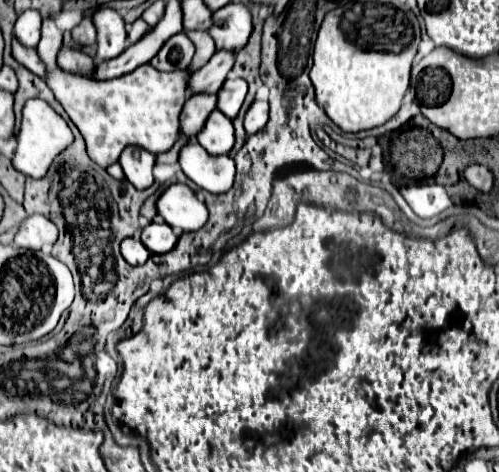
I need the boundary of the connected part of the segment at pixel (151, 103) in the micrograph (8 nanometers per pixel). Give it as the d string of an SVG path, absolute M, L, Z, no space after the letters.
M43 21L43 33L37 51L47 67L45 81L85 137L87 153L101 169L113 165L119 159L121 151L131 143L141 143L141 147L151 153L163 153L173 147L179 135L179 113L188 98L189 73L201 69L215 53L215 43L207 31L187 31L187 35L195 43L195 57L188 70L176 69L173 73L161 73L145 63L129 75L95 81L80 75L71 75L57 67L57 51L63 47L63 33L55 27L53 21Z

